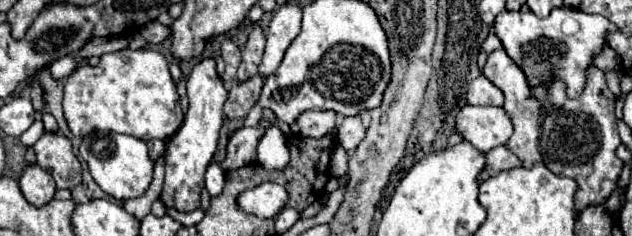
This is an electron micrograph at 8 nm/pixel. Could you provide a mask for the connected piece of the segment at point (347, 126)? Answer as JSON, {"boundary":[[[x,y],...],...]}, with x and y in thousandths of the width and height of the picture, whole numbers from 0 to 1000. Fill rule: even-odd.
{"boundary":[[[546,496],[536,521],[536,555],[533,555],[533,597],[546,640],[559,640],[565,631],[565,614],[574,597],[578,581],[578,538],[571,521],[571,496]]]}

